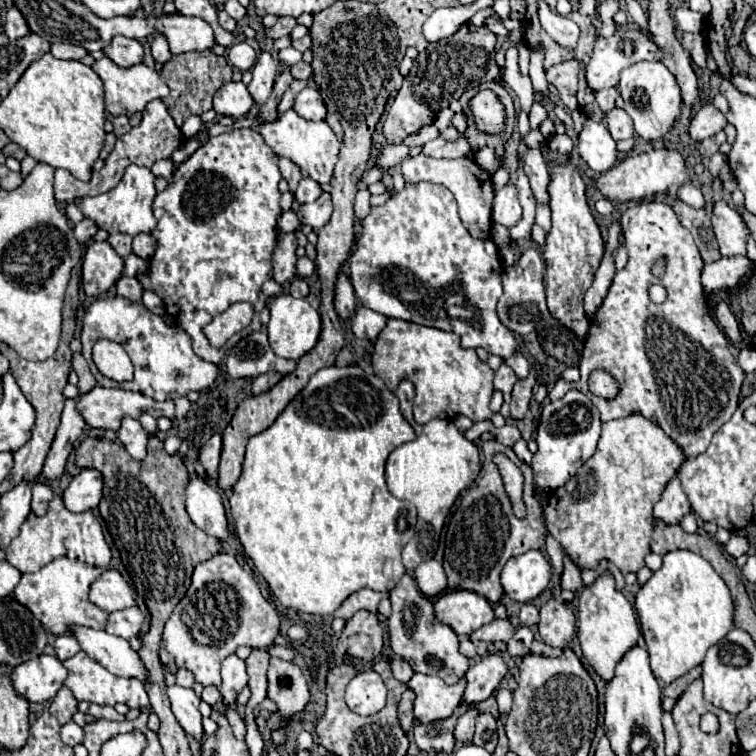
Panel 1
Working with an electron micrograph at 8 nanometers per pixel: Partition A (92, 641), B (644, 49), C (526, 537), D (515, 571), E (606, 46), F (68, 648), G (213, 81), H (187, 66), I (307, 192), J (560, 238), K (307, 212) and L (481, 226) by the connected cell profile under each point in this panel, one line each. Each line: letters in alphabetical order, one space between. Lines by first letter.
A
B E
C
D
F
G H
I
J
K
L

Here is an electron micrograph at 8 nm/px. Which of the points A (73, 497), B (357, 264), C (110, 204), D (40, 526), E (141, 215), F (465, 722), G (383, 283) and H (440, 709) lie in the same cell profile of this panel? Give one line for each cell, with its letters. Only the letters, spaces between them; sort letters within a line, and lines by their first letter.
A
B G
C E
D
F
H

